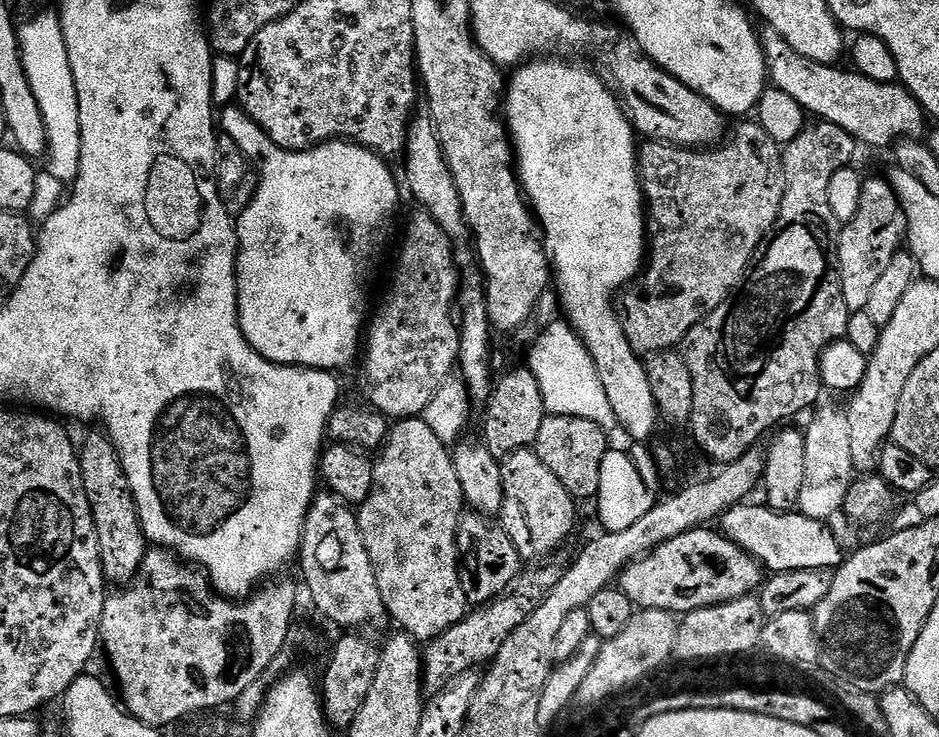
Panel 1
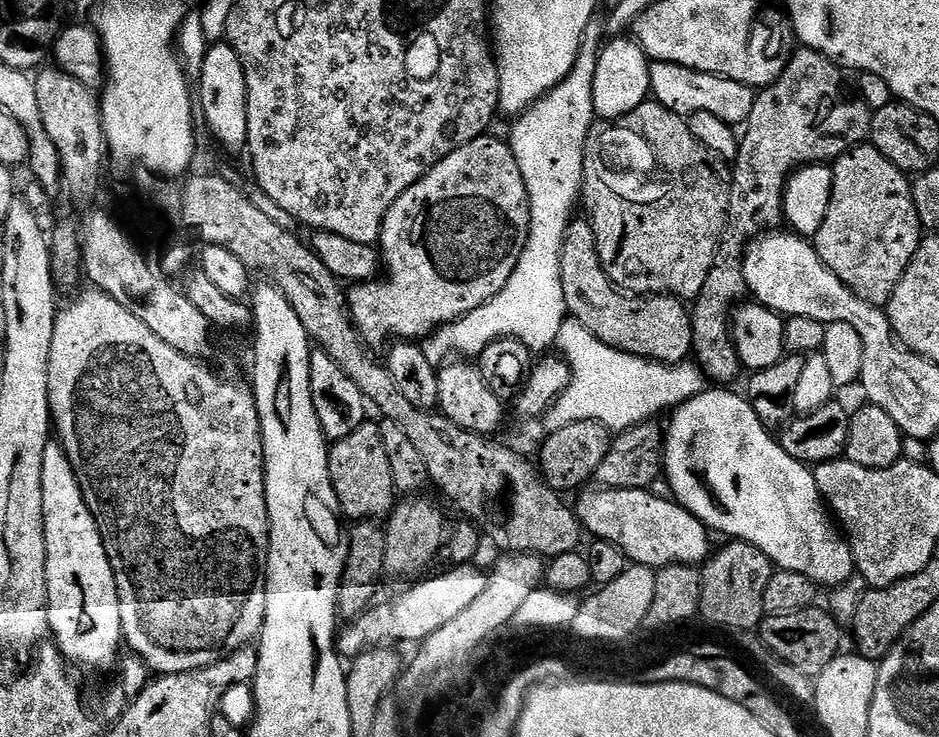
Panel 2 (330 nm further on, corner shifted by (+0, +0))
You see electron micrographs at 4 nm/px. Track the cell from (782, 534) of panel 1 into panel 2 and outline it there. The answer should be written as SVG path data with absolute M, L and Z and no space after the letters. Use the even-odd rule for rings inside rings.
M597 487L596 492L588 491L575 497L576 504L574 500L574 511L587 535L616 544L632 564L659 570L671 564L700 566L709 559L714 548L709 528L675 499L655 497L646 488Z

